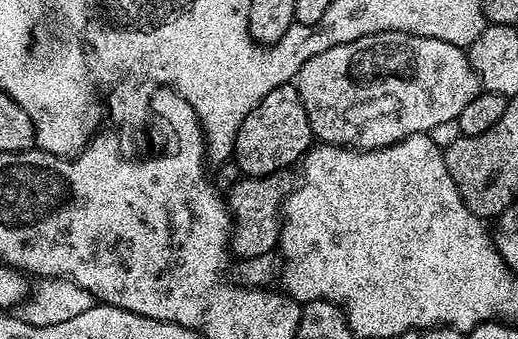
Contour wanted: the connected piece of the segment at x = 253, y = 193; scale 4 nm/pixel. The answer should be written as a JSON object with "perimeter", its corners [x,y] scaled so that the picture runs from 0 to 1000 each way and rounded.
{"perimeter":[[[560,499],[537,501],[510,525],[463,522],[461,540],[436,575],[438,614],[446,622],[446,711],[448,740],[456,737],[461,761],[486,761],[531,737],[539,720],[539,670],[546,593],[566,558],[566,522]]]}

